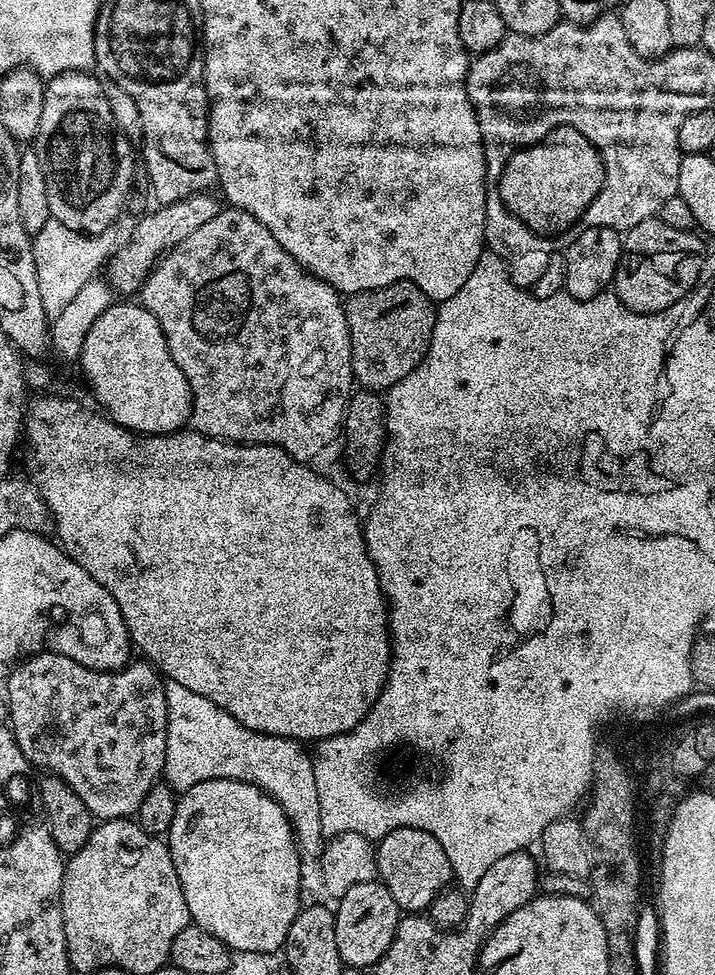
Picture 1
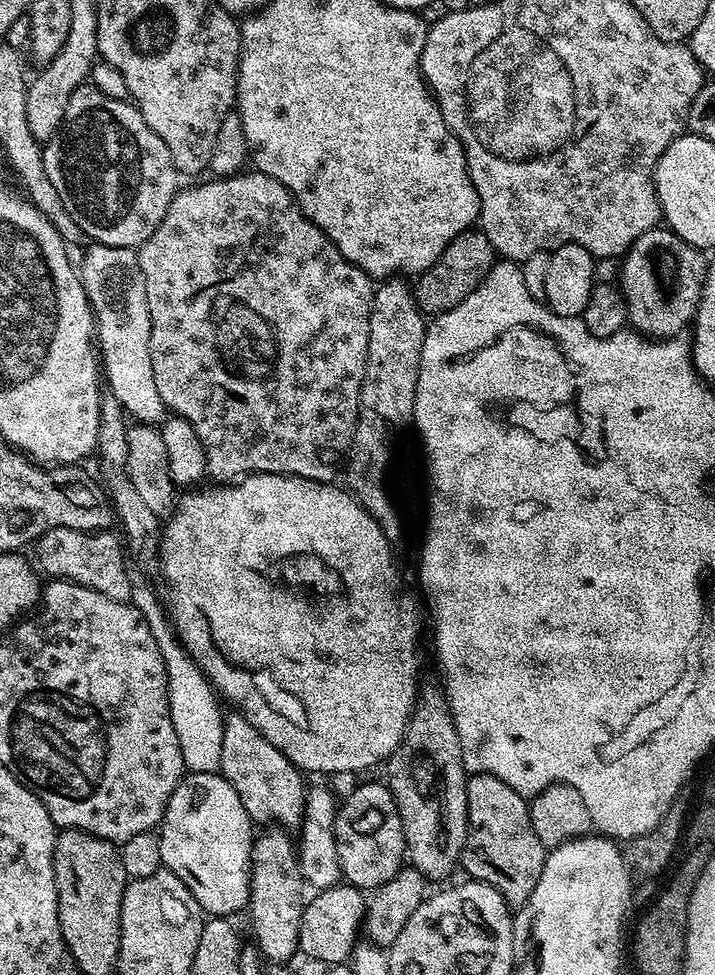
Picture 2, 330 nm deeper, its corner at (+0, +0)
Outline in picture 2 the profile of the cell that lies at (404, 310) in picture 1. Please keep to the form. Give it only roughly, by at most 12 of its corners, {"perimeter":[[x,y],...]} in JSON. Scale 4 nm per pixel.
{"perimeter":[[483,230],[458,234],[415,277],[416,305],[449,312],[496,259]]}

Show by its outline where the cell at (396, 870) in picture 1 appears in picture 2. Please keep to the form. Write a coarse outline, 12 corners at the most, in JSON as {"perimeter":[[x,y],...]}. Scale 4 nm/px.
{"perimeter":[[387,783],[360,784],[336,810],[341,877],[371,890],[405,867]]}

